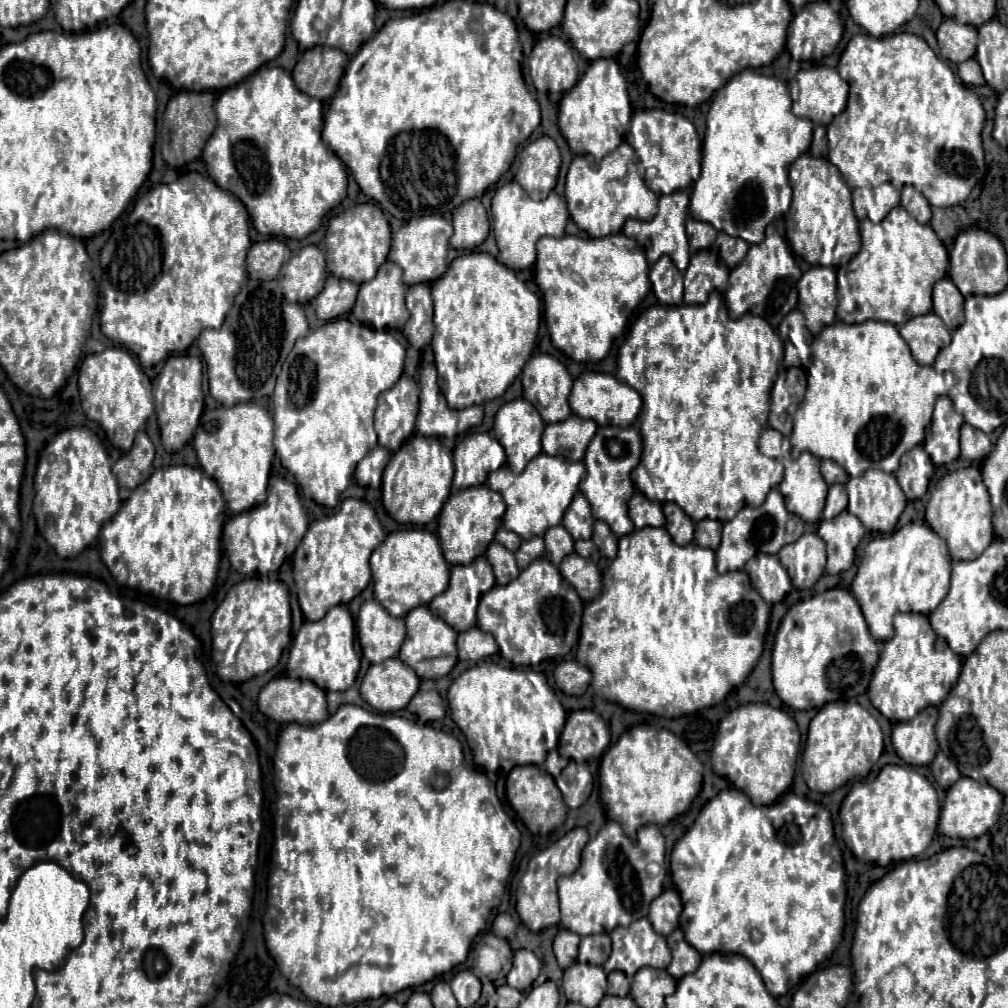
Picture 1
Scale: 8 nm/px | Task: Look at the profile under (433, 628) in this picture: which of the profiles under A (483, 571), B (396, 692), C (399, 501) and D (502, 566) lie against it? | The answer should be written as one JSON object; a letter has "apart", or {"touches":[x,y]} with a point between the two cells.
{"A":{"touches":[441,619]},"B":{"touches":[410,668]},"C":"apart","D":"apart"}

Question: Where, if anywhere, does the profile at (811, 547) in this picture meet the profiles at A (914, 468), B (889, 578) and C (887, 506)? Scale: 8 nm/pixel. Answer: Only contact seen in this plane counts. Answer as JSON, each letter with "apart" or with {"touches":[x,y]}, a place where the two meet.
{"A":"apart","B":"apart","C":"apart"}

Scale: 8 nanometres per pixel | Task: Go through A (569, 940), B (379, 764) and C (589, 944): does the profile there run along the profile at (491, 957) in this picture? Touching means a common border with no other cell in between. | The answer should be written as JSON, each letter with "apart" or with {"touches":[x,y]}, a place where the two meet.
{"A":"apart","B":{"touches":[475,940]},"C":"apart"}

